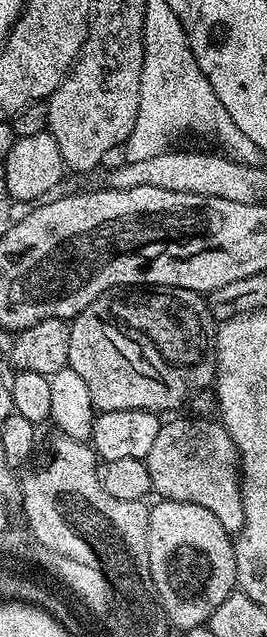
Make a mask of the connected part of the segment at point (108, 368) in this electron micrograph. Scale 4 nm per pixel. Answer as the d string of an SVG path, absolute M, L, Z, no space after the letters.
M142 285L139 287L112 287L107 293L95 297L87 309L83 309L69 323L69 365L83 377L87 389L91 393L91 401L98 412L118 411L119 409L143 409L144 411L156 411L166 413L181 407L185 399L189 399L200 387L214 386L217 378L217 328L218 320L209 308L209 300L202 292L191 289L179 289L178 287L155 287Z

